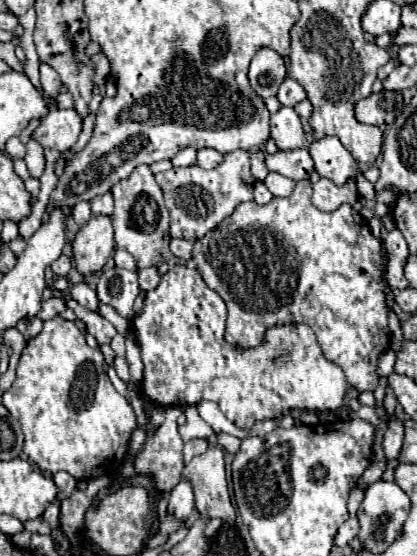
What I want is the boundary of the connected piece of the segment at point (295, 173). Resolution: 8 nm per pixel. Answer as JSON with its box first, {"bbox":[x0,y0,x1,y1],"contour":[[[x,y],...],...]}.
{"bbox":[266,150,314,180],"contour":[[[278,150],[276,154],[266,154],[266,164],[268,170],[280,172],[286,178],[292,180],[308,180],[310,174],[314,172],[314,162],[308,150],[288,150],[282,152]]]}

